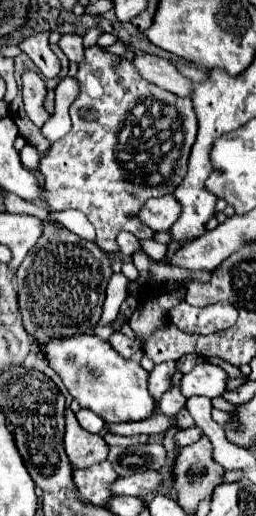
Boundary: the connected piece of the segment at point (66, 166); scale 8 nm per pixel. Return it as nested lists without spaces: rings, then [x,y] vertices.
[[[98,45],[86,49],[86,59],[80,63],[76,79],[80,85],[78,97],[70,105],[72,129],[64,139],[52,143],[50,153],[42,157],[40,171],[44,175],[44,201],[50,213],[78,209],[96,229],[96,245],[104,251],[116,251],[116,235],[120,231],[130,231],[138,239],[152,239],[154,231],[144,225],[138,211],[150,197],[162,197],[174,193],[182,183],[190,149],[196,141],[196,113],[192,109],[190,97],[178,97],[170,91],[162,91],[144,79],[134,75],[130,61],[122,61],[118,67],[114,63],[118,55],[102,51]]]

